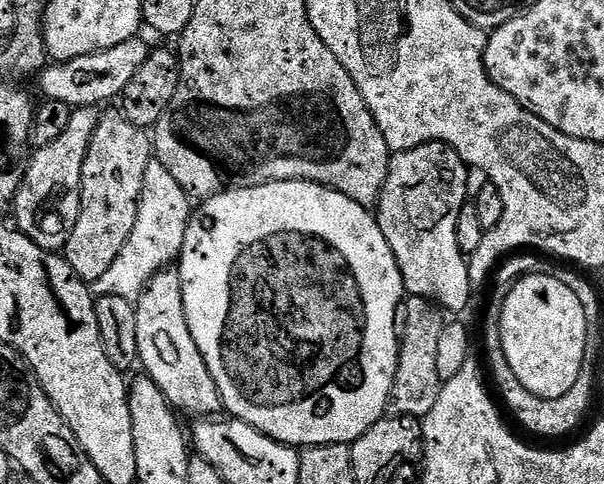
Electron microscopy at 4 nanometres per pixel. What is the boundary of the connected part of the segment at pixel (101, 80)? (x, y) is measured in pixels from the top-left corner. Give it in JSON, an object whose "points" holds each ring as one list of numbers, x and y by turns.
{"points":[[142,37,130,38,125,44,117,44,117,48,102,50,89,56,81,56,77,60,69,60,48,65,38,75,37,83,43,89,43,98,52,102,60,102,72,108,81,106,102,107,102,102,110,98,118,99,123,89,137,76,137,72,147,59,149,46,142,42]]}

